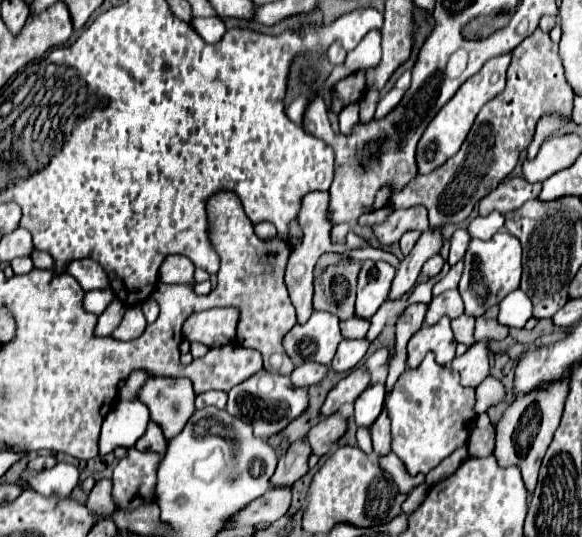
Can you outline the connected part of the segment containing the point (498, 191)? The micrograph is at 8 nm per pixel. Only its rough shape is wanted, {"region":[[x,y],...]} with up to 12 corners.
{"region":[[506,178],[486,194],[480,216],[518,210],[538,198],[542,184]]}

